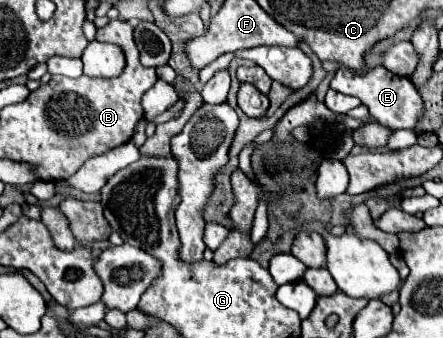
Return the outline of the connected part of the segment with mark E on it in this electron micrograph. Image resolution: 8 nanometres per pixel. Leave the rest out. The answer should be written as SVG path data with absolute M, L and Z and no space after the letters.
M341 67L331 81L331 89L339 91L339 93L355 95L357 99L361 99L361 103L367 105L371 117L375 117L375 121L387 129L409 129L411 131L417 127L417 123L421 121L421 117L425 113L425 103L423 103L419 91L415 91L415 87L411 87L411 79L399 77L391 71L387 71L385 67L375 67L365 73L353 73L347 67Z

